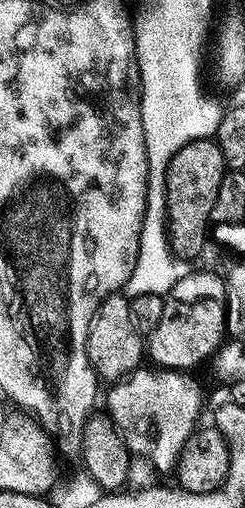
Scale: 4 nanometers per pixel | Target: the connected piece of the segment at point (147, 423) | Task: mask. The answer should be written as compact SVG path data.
M161 367L145 368L134 369L128 377L116 382L110 388L113 390L109 393L107 412L126 438L137 437L138 443L148 449L155 468L172 470L177 464L178 455L183 451L183 443L187 443L193 430L198 428L197 416L201 413L201 393L185 378L188 376L184 372L166 371Z

